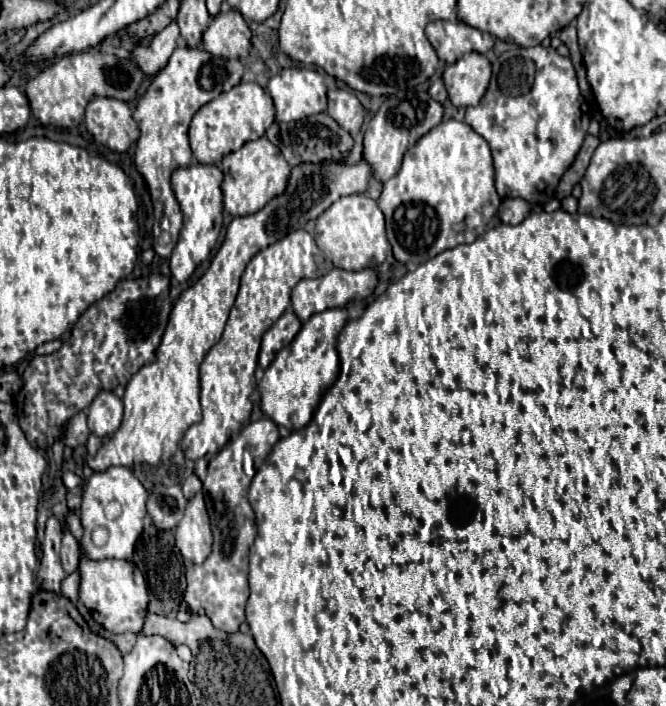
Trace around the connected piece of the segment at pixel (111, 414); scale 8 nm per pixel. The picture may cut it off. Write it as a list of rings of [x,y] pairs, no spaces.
[[[100,392],[88,408],[88,428],[104,438],[114,434],[122,424],[122,400],[114,392]]]

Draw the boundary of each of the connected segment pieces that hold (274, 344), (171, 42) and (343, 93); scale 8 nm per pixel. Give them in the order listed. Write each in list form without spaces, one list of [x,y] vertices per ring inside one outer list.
[[[290,308],[282,314],[282,318],[278,322],[272,324],[272,328],[262,338],[262,348],[260,348],[260,354],[258,354],[260,368],[266,368],[274,360],[274,356],[286,344],[290,344],[290,340],[294,340],[300,326],[302,326],[300,320],[294,316],[294,312]]]
[[[170,22],[162,32],[158,32],[148,46],[136,46],[134,48],[134,58],[136,64],[146,72],[146,74],[158,74],[162,70],[162,64],[170,58],[174,48],[178,46],[178,24]]]
[[[351,89],[328,92],[328,114],[350,134],[356,134],[364,122],[364,108]]]

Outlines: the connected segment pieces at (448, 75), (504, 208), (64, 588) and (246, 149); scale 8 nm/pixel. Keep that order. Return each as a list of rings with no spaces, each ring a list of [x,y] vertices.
[[[470,52],[446,66],[444,86],[454,106],[474,106],[484,96],[490,82],[490,62],[486,56]]]
[[[510,198],[500,204],[498,212],[504,224],[520,224],[532,212],[532,204],[524,198]]]
[[[76,570],[76,572],[68,574],[68,576],[62,580],[62,584],[60,584],[60,594],[66,596],[72,604],[78,602],[78,582],[80,582],[80,574],[78,574],[78,570]]]
[[[266,136],[246,142],[240,150],[230,152],[222,160],[222,192],[224,208],[232,216],[248,216],[262,210],[272,198],[284,194],[290,178],[290,164],[284,160],[278,146],[274,146]]]

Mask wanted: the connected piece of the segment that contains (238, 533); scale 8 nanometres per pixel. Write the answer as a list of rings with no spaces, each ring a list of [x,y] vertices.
[[[270,418],[250,422],[209,462],[207,476],[202,484],[214,534],[214,548],[204,564],[188,566],[188,586],[184,592],[184,600],[188,602],[192,612],[208,616],[216,628],[230,634],[236,632],[238,626],[246,620],[244,608],[248,600],[248,550],[250,540],[256,538],[256,518],[248,502],[248,488],[257,468],[242,436],[262,436],[262,440],[250,440],[250,444],[254,444],[254,456],[258,456],[258,460],[262,460],[266,452],[269,454],[270,448],[274,448],[280,438],[278,426]]]

